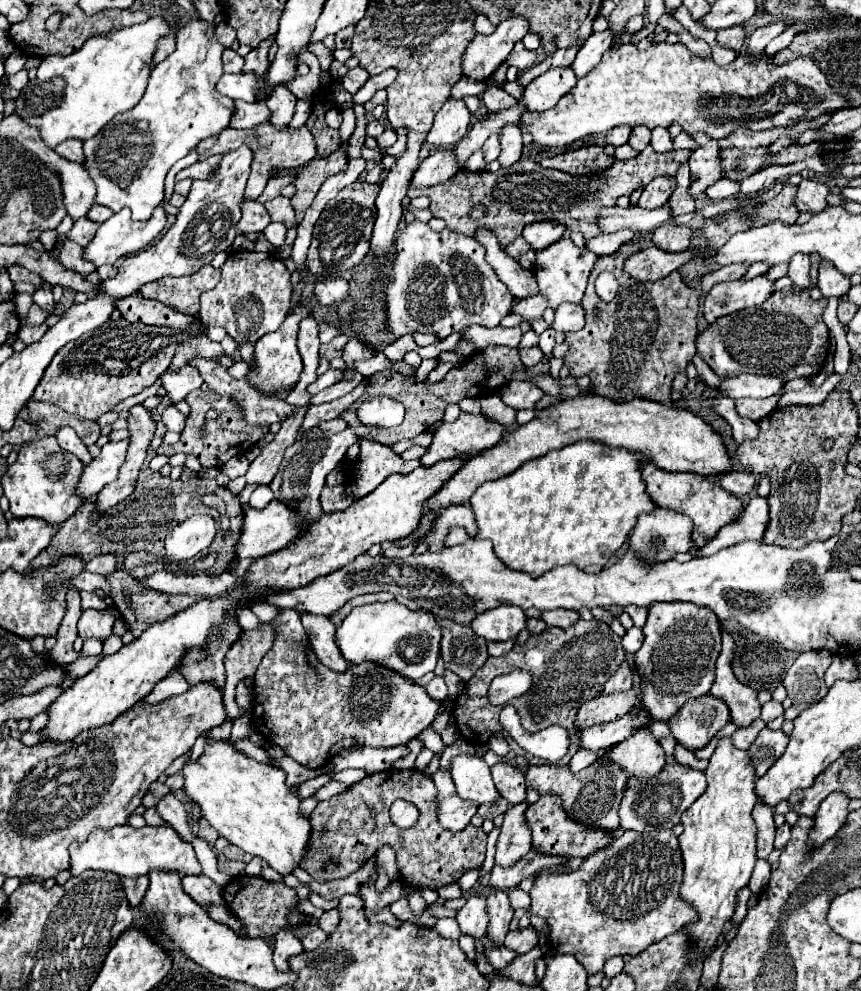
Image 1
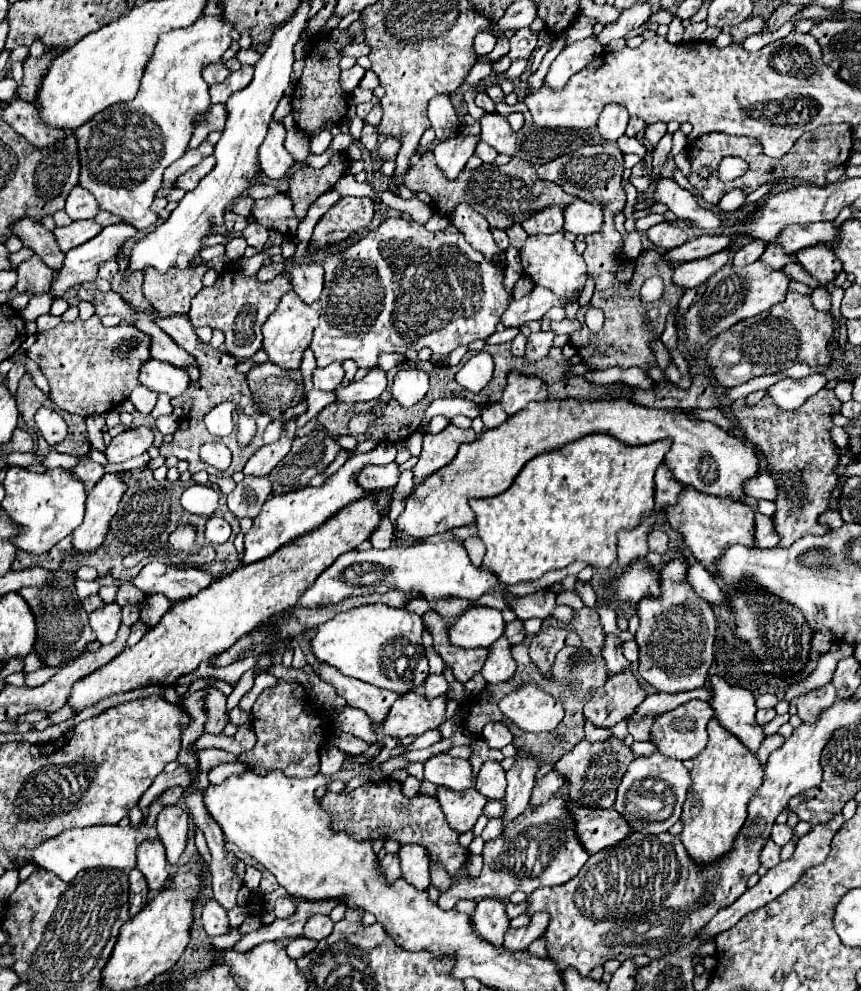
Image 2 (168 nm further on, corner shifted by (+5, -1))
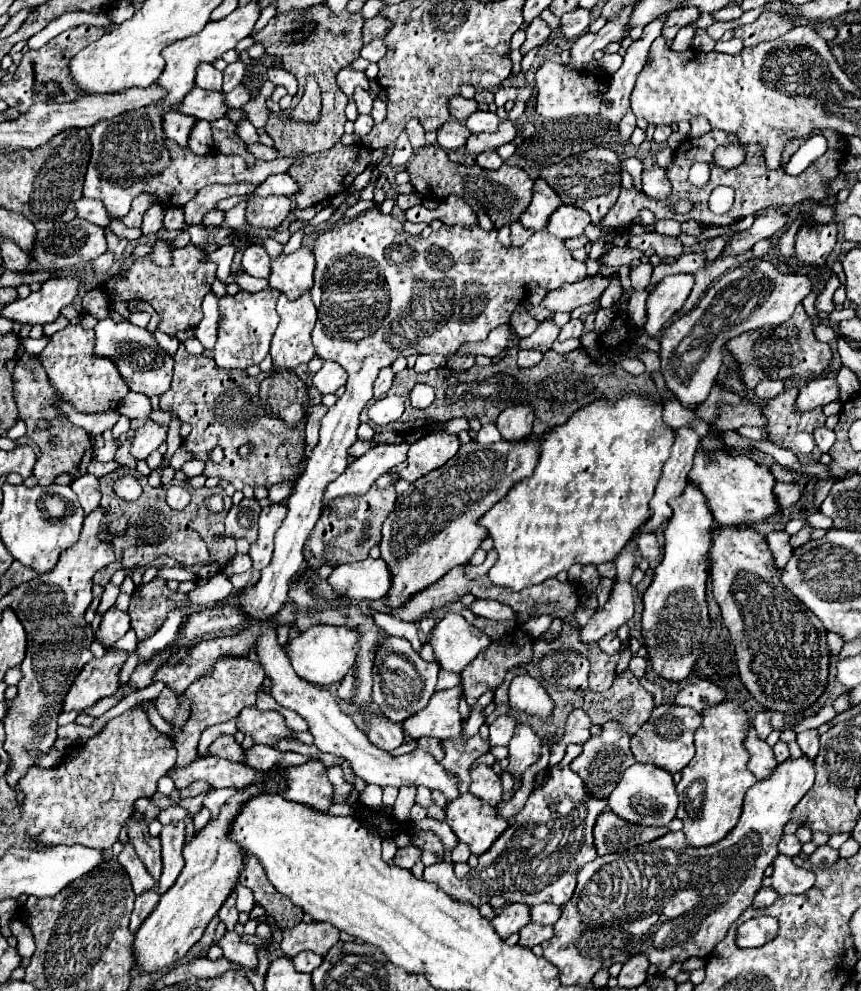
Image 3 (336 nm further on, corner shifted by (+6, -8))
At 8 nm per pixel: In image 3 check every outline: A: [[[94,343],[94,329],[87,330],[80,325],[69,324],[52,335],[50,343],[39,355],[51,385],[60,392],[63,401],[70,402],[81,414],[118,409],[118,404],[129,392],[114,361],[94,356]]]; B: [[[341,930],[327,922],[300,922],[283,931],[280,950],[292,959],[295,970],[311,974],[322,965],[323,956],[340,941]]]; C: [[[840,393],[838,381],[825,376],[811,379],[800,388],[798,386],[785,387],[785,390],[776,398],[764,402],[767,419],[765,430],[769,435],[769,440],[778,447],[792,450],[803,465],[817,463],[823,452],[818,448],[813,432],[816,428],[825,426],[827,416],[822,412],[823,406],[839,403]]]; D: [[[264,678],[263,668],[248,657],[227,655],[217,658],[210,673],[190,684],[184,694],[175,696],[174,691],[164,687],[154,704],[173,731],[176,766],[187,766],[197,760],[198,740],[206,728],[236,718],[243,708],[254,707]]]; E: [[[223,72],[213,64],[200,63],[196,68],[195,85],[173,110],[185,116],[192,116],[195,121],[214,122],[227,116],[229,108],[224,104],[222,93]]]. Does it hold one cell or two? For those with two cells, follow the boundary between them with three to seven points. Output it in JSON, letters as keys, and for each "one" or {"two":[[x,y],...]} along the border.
{"A":"one","B":{"two":[[322,957],[315,952],[305,950],[300,951],[292,959]]},"C":{"two":[[799,388],[796,399],[796,407],[798,409],[804,411],[818,406],[822,407]]},"D":"one","E":{"two":[[195,85],[211,91],[221,91]]}}

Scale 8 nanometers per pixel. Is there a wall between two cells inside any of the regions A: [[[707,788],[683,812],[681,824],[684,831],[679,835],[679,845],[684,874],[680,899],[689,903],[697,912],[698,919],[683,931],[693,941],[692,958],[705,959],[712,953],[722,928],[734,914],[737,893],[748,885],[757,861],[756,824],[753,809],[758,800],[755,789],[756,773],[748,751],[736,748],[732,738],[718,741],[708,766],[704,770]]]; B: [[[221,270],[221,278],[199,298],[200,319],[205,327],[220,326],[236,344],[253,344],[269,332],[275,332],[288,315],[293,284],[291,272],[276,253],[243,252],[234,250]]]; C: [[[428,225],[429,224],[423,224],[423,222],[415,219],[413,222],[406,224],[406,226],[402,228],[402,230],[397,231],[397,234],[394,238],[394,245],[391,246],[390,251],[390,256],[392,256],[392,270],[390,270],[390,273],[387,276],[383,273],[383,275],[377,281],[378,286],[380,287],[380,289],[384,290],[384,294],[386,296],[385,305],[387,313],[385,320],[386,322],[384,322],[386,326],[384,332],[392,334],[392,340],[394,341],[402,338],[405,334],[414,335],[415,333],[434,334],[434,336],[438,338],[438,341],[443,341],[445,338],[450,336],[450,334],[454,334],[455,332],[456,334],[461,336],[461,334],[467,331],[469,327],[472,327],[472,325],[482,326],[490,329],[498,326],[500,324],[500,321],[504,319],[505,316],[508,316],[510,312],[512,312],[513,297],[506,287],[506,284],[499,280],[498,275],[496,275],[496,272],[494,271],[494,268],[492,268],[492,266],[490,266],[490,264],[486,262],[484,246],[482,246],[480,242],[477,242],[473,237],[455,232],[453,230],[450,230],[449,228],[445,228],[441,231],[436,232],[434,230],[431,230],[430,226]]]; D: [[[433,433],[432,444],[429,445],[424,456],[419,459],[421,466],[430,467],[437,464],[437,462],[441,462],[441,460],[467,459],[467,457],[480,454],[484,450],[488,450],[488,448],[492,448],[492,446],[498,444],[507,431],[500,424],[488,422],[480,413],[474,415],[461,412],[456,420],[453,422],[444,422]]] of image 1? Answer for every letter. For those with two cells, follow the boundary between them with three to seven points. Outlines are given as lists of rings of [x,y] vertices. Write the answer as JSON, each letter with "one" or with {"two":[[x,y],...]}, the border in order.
{"A":"one","B":"one","C":"one","D":"one"}

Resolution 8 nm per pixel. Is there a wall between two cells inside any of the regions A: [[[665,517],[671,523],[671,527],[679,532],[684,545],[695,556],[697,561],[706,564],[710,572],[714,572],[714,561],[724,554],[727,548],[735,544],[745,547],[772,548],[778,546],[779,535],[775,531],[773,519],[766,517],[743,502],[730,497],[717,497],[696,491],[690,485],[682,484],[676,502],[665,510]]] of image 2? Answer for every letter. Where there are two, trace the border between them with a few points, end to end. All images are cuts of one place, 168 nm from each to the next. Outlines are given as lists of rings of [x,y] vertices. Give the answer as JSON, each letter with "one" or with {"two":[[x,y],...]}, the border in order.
{"A":{"two":[[754,513],[753,529],[754,545]]}}

